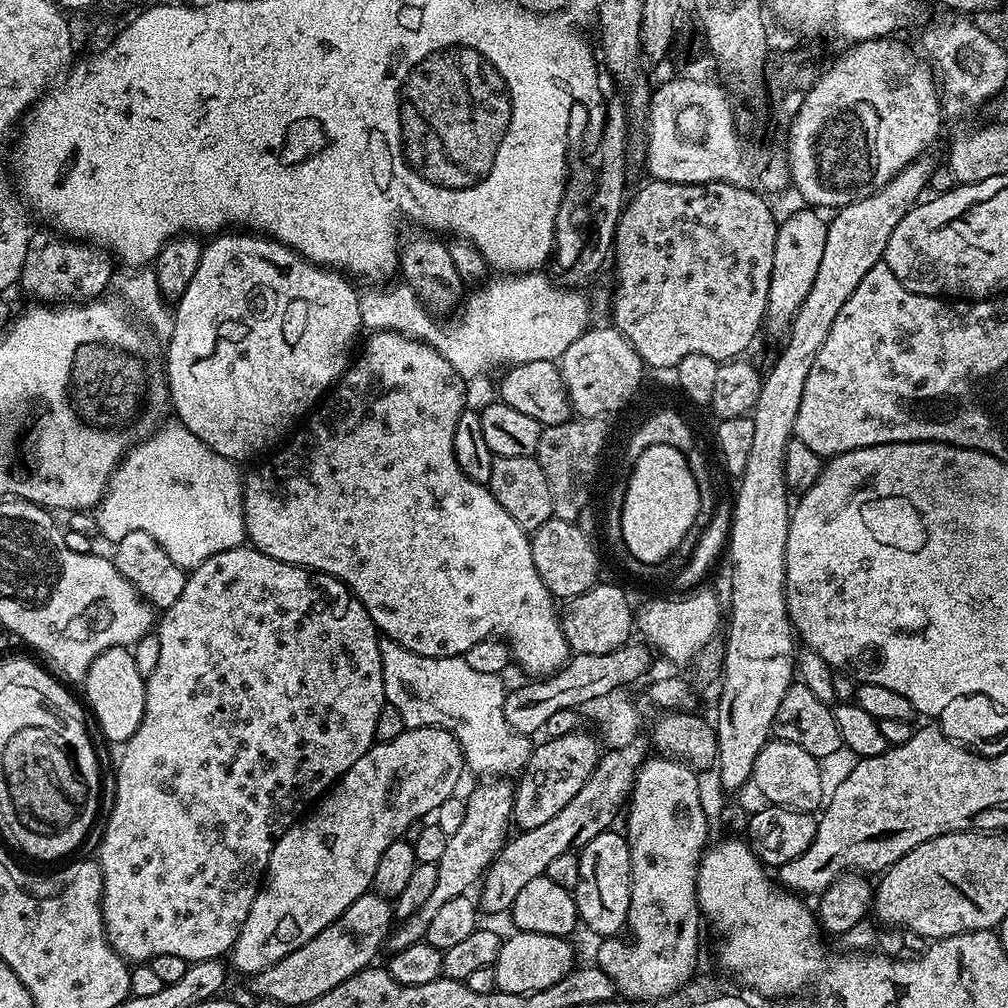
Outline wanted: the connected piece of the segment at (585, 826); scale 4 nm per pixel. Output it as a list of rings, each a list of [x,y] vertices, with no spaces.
[[[639,734],[622,749],[607,749],[596,764],[594,773],[586,780],[586,784],[570,798],[566,806],[562,806],[550,822],[517,831],[505,843],[504,849],[492,859],[492,864],[479,881],[479,911],[489,912],[492,916],[498,915],[499,912],[507,913],[512,907],[514,898],[518,898],[518,893],[533,878],[547,873],[552,859],[573,851],[577,846],[586,845],[590,842],[590,838],[609,831],[615,825],[613,822],[619,812],[621,815],[627,805],[637,770],[648,758],[648,748],[650,752],[649,739]]]

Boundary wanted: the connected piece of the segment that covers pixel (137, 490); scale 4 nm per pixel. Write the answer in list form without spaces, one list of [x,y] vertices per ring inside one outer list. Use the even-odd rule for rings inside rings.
[[[165,423],[153,436],[132,445],[114,470],[104,497],[94,509],[98,533],[115,542],[126,538],[126,534],[134,534],[134,530],[142,530],[170,554],[178,567],[197,568],[206,558],[214,558],[214,554],[222,554],[222,550],[234,550],[245,543],[244,481],[242,472],[236,468],[239,467],[233,461],[210,450],[206,442],[190,434],[184,424]]]

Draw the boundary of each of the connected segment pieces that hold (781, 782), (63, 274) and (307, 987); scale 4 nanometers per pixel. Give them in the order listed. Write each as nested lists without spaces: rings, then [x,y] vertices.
[[[774,738],[765,743],[758,752],[752,771],[752,782],[767,799],[767,803],[813,813],[821,807],[826,794],[819,764],[819,759],[806,753],[802,747]]]
[[[55,230],[43,231],[33,231],[30,238],[26,262],[22,262],[19,291],[33,296],[36,299],[33,301],[47,302],[52,306],[103,297],[112,280],[112,253],[91,242],[73,240]]]
[[[374,890],[363,892],[326,930],[314,934],[314,938],[298,946],[298,950],[290,950],[290,954],[278,958],[274,966],[255,973],[251,977],[252,992],[260,1000],[273,1000],[282,1006],[314,1002],[314,998],[322,998],[322,994],[334,990],[334,986],[346,982],[346,978],[369,967],[380,948],[382,952],[385,947],[393,924],[393,905]]]

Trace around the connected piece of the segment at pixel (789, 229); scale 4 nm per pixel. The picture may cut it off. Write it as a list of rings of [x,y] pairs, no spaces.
[[[800,206],[797,212],[781,219],[776,226],[774,242],[774,270],[770,274],[770,294],[768,295],[768,314],[766,332],[772,336],[783,337],[789,324],[802,302],[806,302],[806,294],[810,294],[810,286],[814,286],[814,274],[818,274],[818,262],[822,262],[822,246],[828,233],[825,217],[819,211],[808,206]]]

